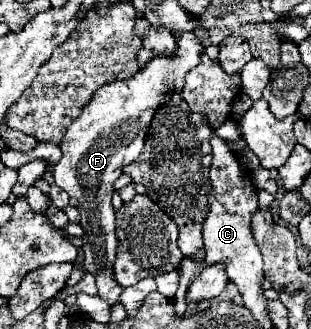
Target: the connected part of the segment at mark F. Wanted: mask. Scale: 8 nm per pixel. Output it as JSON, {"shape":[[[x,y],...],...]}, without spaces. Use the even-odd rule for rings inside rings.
{"shape":[[[184,31],[176,35],[176,55],[152,57],[136,75],[100,87],[100,91],[92,95],[80,117],[70,123],[60,143],[62,159],[52,165],[56,185],[70,197],[78,199],[80,225],[84,229],[84,269],[96,277],[98,295],[110,307],[120,303],[122,291],[116,279],[112,279],[112,265],[116,263],[118,245],[114,209],[110,203],[114,181],[120,177],[124,165],[140,157],[154,113],[164,105],[164,101],[168,101],[168,95],[180,93],[184,89],[184,75],[200,63],[202,53],[202,41],[194,35],[194,31]]]}

